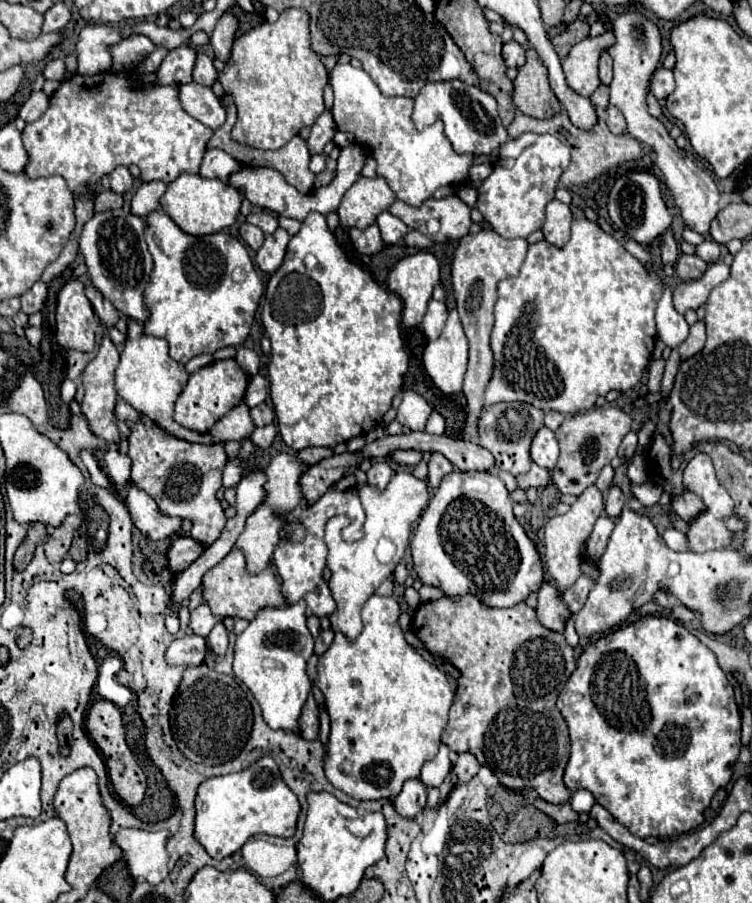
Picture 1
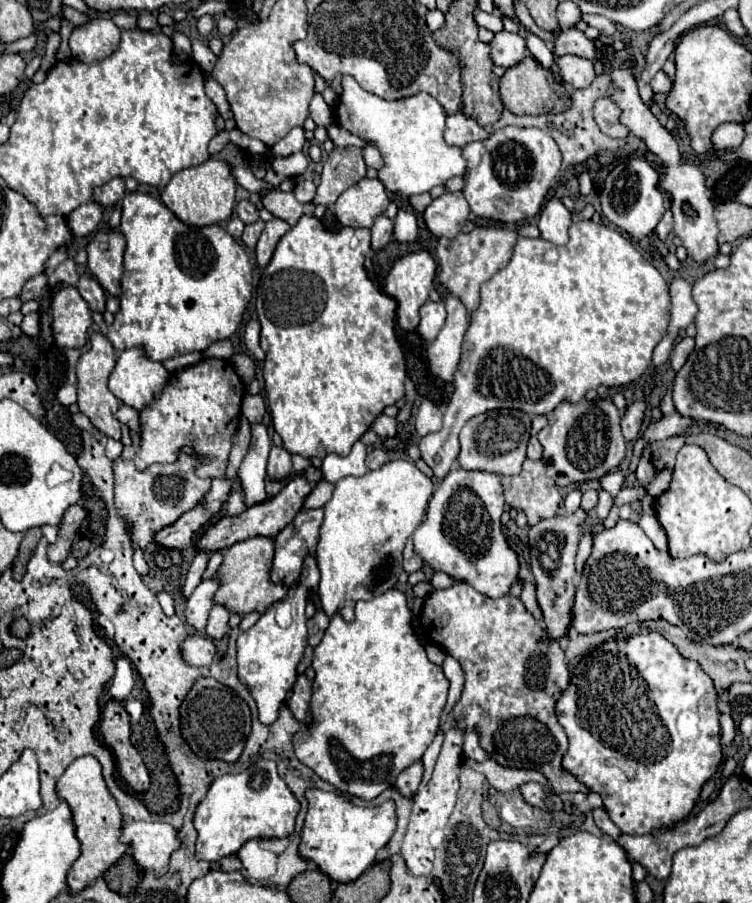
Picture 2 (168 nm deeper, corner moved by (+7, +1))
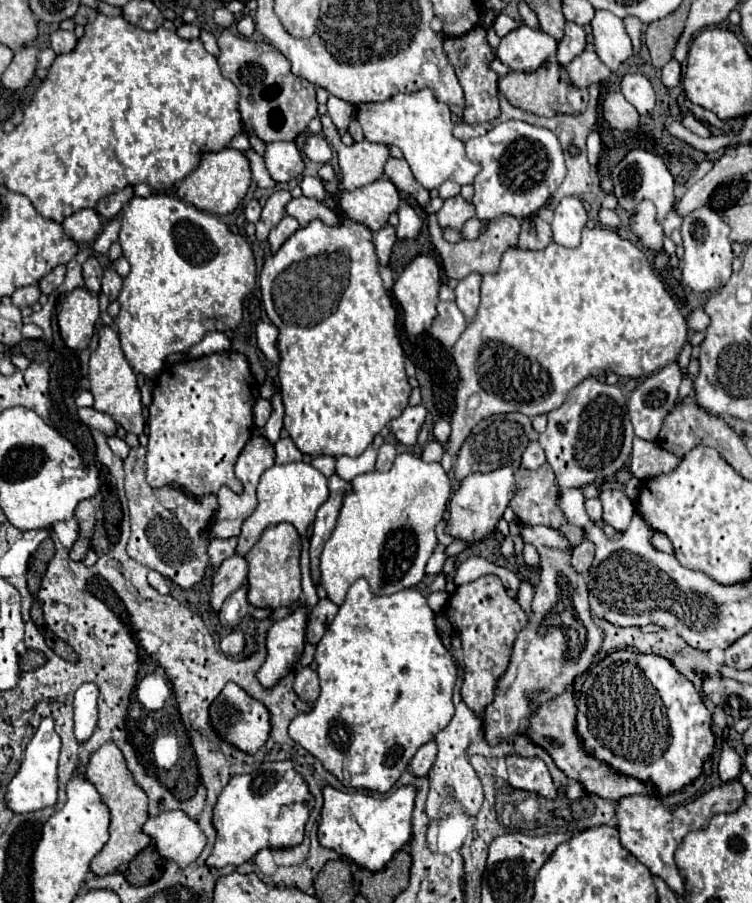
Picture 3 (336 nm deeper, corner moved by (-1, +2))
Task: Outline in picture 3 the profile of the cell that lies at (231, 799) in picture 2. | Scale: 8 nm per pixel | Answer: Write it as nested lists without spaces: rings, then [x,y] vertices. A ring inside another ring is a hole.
[[[292,761],[264,763],[262,771],[232,777],[214,807],[214,827],[218,837],[206,863],[218,869],[224,865],[238,867],[262,849],[288,849],[300,845],[312,809],[314,797]]]

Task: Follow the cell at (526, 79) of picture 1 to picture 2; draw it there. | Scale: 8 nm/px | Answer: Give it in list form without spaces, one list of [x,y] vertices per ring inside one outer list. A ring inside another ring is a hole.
[[[526,56],[520,64],[506,70],[506,74],[500,78],[500,96],[502,96],[504,108],[508,108],[512,114],[564,112],[570,104],[566,90],[554,82],[552,72],[542,68],[532,56]]]

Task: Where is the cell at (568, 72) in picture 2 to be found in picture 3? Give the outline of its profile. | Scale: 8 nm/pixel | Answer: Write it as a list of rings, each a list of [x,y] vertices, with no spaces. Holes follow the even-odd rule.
[[[582,51],[568,63],[566,69],[568,69],[570,81],[576,87],[590,87],[590,85],[602,83],[610,77],[608,67],[604,67],[604,63],[600,63],[600,59],[594,51]]]

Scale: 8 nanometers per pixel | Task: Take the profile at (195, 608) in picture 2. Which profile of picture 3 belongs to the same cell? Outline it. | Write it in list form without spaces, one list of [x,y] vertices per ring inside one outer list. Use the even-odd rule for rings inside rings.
[[[242,555],[228,557],[216,571],[212,581],[212,607],[218,611],[226,597],[230,597],[238,587],[242,587],[248,579],[248,563]]]

